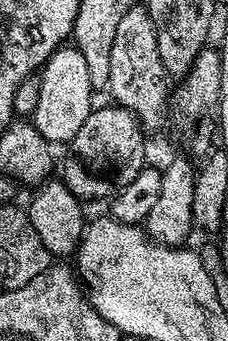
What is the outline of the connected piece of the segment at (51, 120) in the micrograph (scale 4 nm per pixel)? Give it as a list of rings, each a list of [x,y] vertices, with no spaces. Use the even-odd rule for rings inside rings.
[[[65,44],[49,56],[39,75],[42,92],[38,99],[38,108],[34,108],[30,120],[50,144],[71,143],[72,138],[78,136],[78,128],[86,124],[86,116],[90,116],[94,109],[94,87],[90,80],[90,68],[86,68],[86,56],[82,56],[75,44]]]

